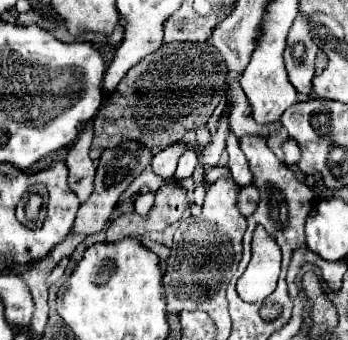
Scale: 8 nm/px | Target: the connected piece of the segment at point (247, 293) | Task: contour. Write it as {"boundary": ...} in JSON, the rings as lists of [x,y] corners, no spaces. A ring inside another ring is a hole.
{"boundary":[[[259,225],[253,235],[253,257],[237,281],[237,293],[247,303],[263,303],[275,289],[281,271],[281,249]]]}

